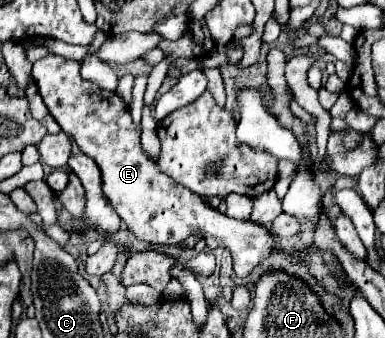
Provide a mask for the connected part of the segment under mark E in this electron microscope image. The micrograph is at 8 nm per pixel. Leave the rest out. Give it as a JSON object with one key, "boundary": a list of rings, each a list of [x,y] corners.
{"boundary":[[[49,55],[33,63],[33,79],[39,85],[39,93],[49,109],[49,113],[55,117],[55,121],[61,125],[61,129],[75,139],[79,149],[89,155],[101,169],[101,187],[105,197],[109,199],[111,207],[115,213],[121,217],[121,221],[129,227],[129,231],[145,243],[151,245],[177,245],[179,241],[185,241],[189,235],[203,235],[207,241],[209,249],[217,247],[227,247],[233,257],[233,271],[237,277],[247,277],[263,259],[269,255],[277,253],[277,243],[273,241],[273,235],[267,231],[267,227],[251,221],[239,221],[239,219],[229,219],[227,215],[219,213],[215,207],[209,207],[209,203],[189,191],[187,187],[175,183],[167,173],[159,171],[157,161],[151,159],[143,149],[141,149],[141,125],[135,125],[129,113],[127,103],[111,91],[101,89],[99,85],[81,79],[79,75],[81,63],[57,55]]]}

